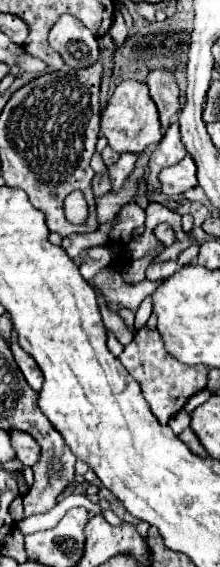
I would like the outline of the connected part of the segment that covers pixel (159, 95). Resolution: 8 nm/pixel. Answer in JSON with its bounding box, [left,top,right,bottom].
[146,70,180,132]

